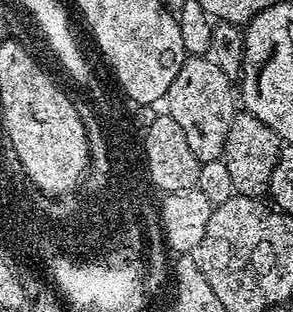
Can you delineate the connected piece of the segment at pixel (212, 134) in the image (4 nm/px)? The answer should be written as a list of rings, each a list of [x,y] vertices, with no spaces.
[[[190,54],[183,61],[179,73],[175,73],[175,81],[171,81],[164,102],[169,103],[167,113],[182,127],[200,163],[222,158],[232,119],[239,112],[239,99],[235,94],[234,80],[219,69],[212,57],[205,56],[204,59],[201,55]]]

